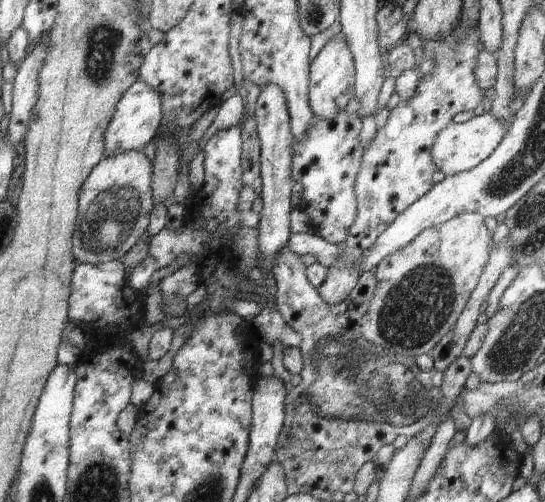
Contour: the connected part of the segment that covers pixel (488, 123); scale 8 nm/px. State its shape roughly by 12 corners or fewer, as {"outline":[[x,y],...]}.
{"outline":[[489,113],[438,132],[430,148],[446,176],[475,168],[507,134]]}

